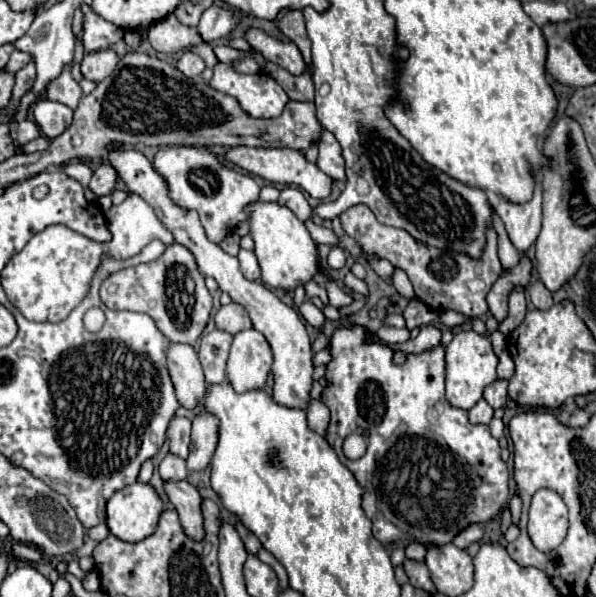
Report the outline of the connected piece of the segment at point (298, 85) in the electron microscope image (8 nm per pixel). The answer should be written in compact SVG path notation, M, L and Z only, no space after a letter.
M267 62L267 74L279 82L279 86L287 92L287 96L291 100L313 100L313 80L311 80L311 74L309 70L305 70L303 74L295 76L295 74L289 74L285 68L273 64L273 62Z

